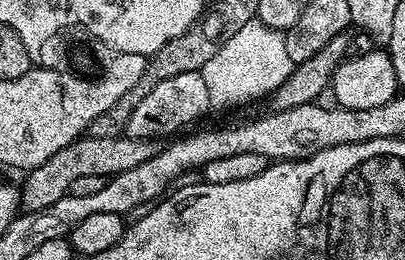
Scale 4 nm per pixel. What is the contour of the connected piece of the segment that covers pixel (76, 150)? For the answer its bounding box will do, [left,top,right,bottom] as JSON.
[19,135,157,212]

